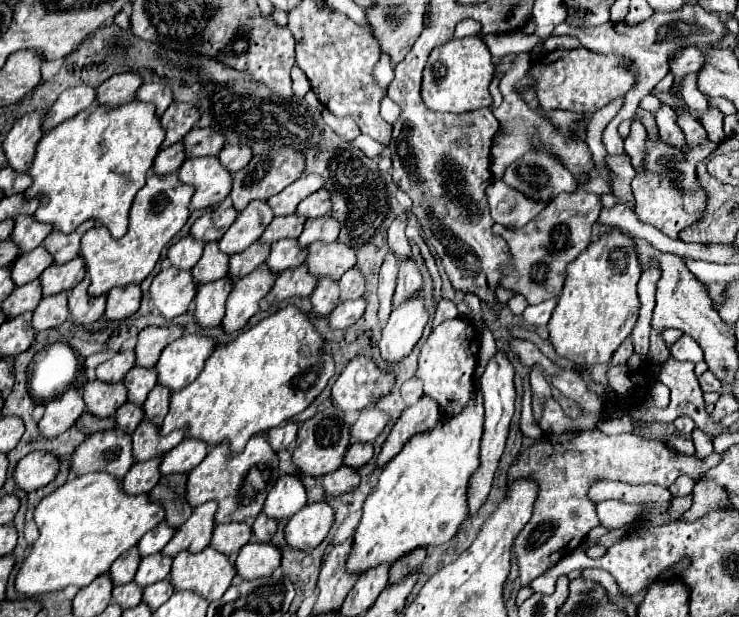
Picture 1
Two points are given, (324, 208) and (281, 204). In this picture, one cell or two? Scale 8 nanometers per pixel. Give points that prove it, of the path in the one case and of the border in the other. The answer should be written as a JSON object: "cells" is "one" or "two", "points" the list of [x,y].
{"cells":"two","points":[[296,212],[298,205],[304,199],[306,199],[308,195],[311,195],[312,193],[314,193],[314,191],[319,191],[320,189],[324,188]]}

